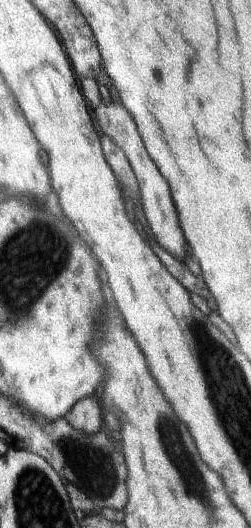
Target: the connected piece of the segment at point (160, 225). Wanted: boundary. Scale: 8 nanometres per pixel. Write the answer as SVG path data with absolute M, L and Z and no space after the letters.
M102 100L92 111L92 115L96 116L98 126L100 126L103 134L117 147L120 147L121 151L126 155L139 184L143 216L146 217L147 226L157 238L158 244L171 256L177 256L176 260L185 262L186 240L184 240L184 236L180 232L180 226L178 226L178 214L176 214L176 208L174 208L174 202L172 202L172 196L170 196L170 188L168 188L164 176L158 172L156 164L150 160L150 156L148 156L148 152L146 152L146 148L142 144L142 138L140 138L140 134L136 130L136 124L134 124L132 116L126 112L124 106L114 104L112 100L109 102Z

